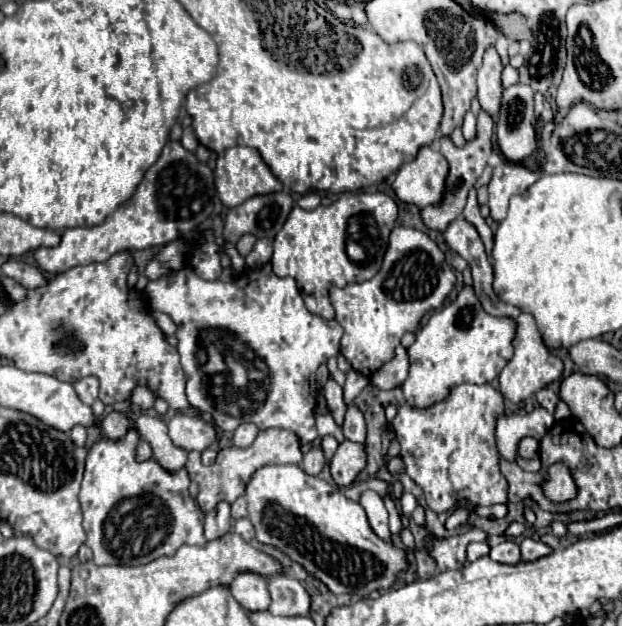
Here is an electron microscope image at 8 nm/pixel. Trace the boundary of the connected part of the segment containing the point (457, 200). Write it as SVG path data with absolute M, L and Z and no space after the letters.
M480 111L476 115L478 125L476 125L476 137L470 139L464 147L456 147L450 137L442 137L440 139L440 151L444 155L448 165L450 165L450 173L446 179L446 193L444 193L444 201L436 207L426 207L422 209L422 221L428 229L436 229L436 231L444 231L448 227L448 223L452 223L464 209L466 205L466 197L468 191L474 187L476 179L482 175L488 157L492 153L492 133L494 133L494 117L486 111Z

